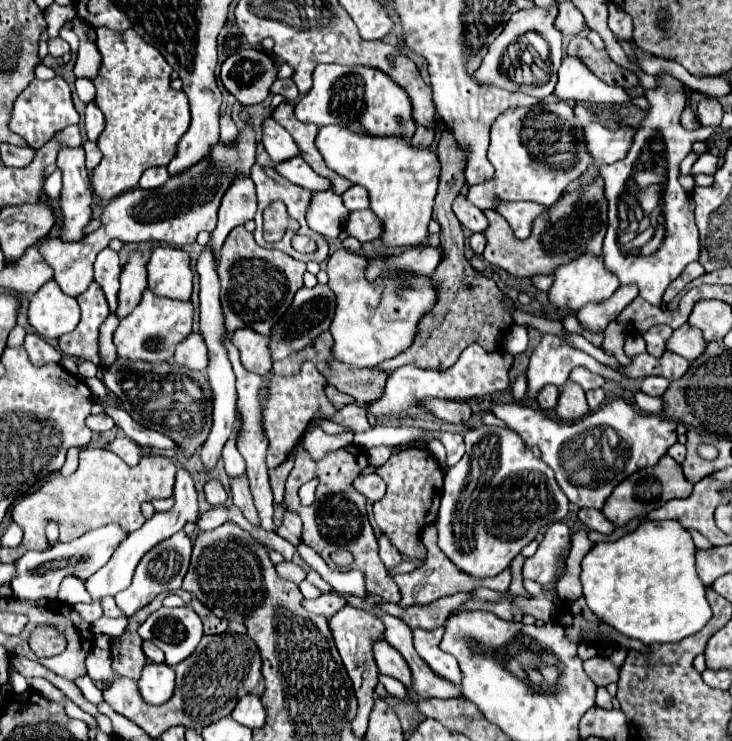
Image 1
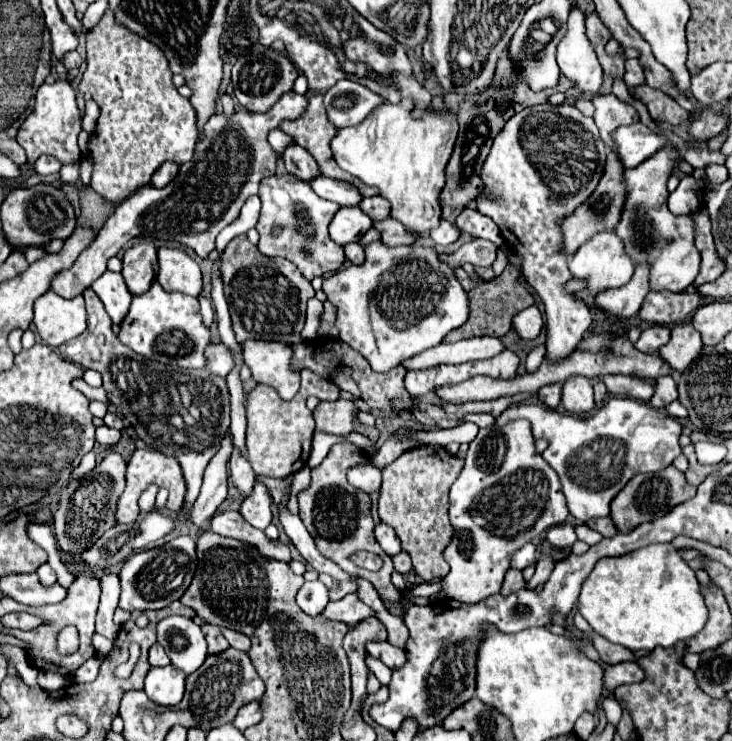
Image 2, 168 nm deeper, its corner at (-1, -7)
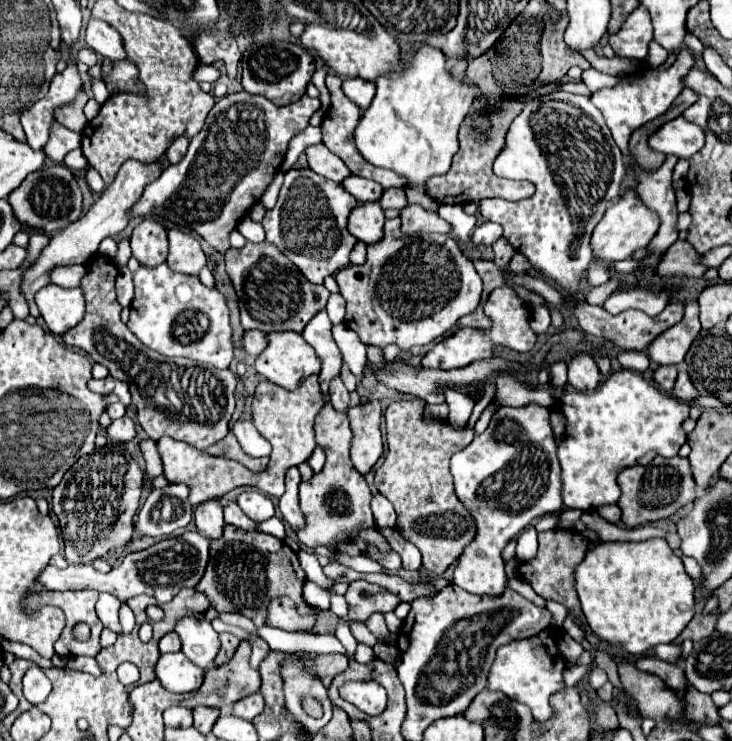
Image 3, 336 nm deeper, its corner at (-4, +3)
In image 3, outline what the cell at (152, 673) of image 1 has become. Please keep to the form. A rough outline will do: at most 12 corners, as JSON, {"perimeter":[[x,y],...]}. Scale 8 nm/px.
{"perimeter":[[180,651],[156,663],[160,683],[172,693],[190,693],[204,681],[204,669]]}

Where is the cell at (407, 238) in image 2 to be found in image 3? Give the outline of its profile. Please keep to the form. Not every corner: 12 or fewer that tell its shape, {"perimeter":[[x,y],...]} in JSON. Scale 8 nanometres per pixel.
{"perimeter":[[420,205],[400,211],[402,233],[450,233],[438,213]]}

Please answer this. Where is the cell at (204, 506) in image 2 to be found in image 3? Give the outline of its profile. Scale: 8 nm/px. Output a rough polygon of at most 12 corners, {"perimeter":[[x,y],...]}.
{"perimeter":[[218,499],[200,503],[194,511],[200,535],[222,537],[226,523]]}

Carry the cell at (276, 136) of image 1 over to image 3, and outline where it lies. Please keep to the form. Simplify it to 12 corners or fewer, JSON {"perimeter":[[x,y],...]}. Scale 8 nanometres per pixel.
{"perimeter":[[324,143],[308,147],[310,169],[342,183],[352,175]]}

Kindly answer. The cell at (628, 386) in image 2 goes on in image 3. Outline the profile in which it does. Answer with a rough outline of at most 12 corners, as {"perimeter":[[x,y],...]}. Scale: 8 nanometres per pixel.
{"perimeter":[[664,365],[654,371],[654,381],[672,391],[678,367]]}

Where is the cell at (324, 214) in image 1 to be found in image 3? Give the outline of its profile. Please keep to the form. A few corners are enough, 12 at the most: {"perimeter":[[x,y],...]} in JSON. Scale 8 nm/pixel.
{"perimeter":[[378,203],[358,205],[348,231],[366,245],[384,237],[384,211]]}

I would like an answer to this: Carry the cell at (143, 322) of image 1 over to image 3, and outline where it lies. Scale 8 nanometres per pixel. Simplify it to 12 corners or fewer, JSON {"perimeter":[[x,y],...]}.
{"perimeter":[[166,263],[134,273],[128,329],[228,369],[224,295]]}

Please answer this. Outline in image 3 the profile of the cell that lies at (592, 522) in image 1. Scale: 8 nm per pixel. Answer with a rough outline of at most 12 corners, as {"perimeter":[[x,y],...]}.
{"perimeter":[[600,505],[596,511],[608,523],[620,523],[618,505]]}

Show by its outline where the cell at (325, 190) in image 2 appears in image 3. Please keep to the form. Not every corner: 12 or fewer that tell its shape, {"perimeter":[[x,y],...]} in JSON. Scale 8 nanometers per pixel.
{"perimeter":[[358,175],[342,185],[360,203],[380,201],[382,185]]}

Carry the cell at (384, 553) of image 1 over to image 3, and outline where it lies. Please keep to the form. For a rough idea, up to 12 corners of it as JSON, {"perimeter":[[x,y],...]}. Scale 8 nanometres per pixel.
{"perimeter":[[382,493],[372,497],[378,527],[396,527],[394,507]]}

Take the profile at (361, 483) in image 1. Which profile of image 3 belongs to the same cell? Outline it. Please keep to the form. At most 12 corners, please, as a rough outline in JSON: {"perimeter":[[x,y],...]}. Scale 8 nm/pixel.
{"perimeter":[[382,407],[348,409],[350,459],[370,471],[382,455]]}

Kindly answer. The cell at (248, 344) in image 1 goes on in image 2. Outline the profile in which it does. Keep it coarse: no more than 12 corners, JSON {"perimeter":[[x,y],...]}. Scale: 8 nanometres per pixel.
{"perimeter":[[279,341],[243,343],[245,365],[257,383],[281,399],[299,391],[291,347]]}

